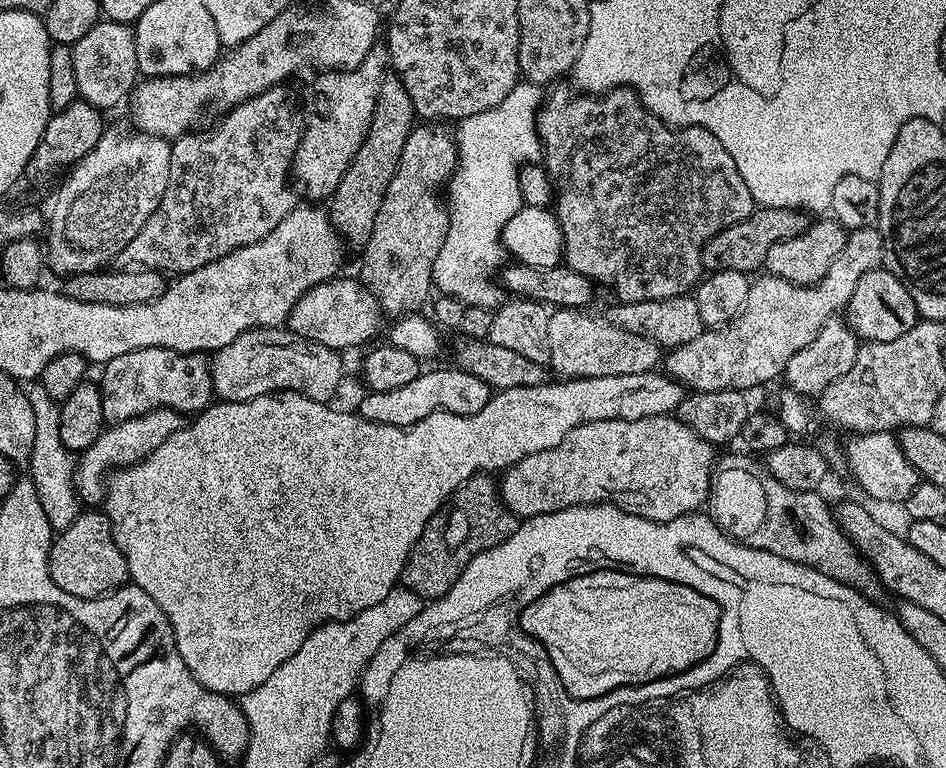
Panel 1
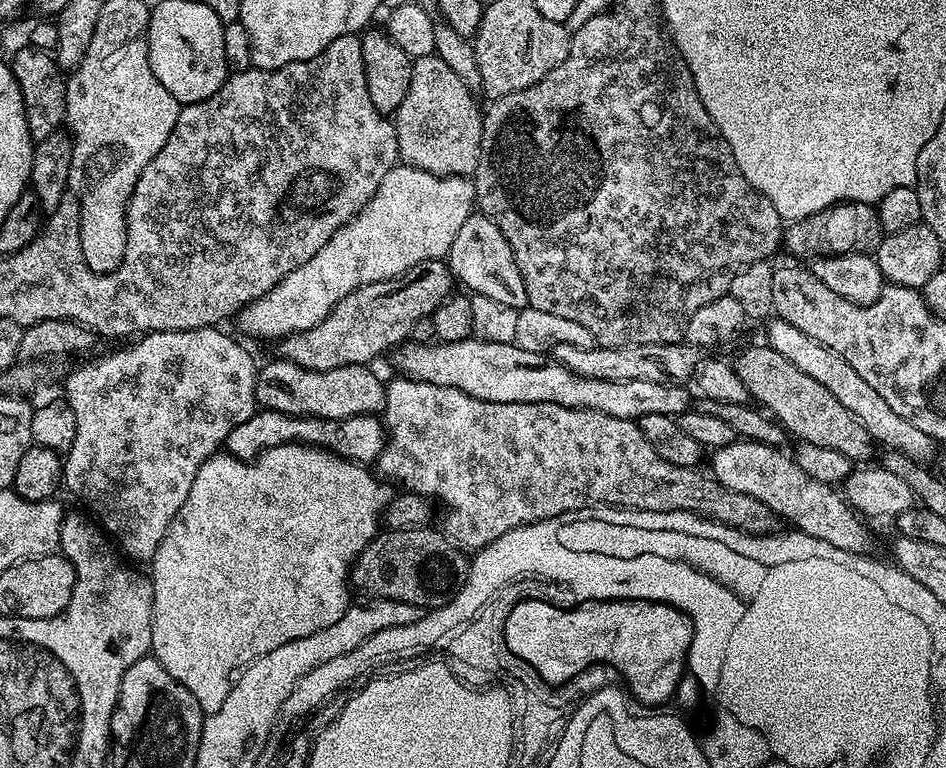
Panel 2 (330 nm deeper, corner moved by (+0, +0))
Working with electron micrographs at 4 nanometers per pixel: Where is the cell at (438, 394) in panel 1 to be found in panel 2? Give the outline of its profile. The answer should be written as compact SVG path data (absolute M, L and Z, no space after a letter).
M257 410L250 419L234 426L226 441L226 452L239 460L255 460L266 448L283 444L310 444L365 466L371 465L384 448L386 429L379 415L351 416L345 420L327 420L317 416L287 416L281 412Z

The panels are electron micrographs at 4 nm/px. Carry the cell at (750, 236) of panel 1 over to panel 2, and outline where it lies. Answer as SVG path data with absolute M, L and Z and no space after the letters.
M841 202L831 204L828 208L818 210L801 220L793 220L783 229L782 248L790 255L797 256L797 261L811 262L822 256L844 256L848 252L871 253L880 245L882 229L880 227L880 213L873 205L862 202Z

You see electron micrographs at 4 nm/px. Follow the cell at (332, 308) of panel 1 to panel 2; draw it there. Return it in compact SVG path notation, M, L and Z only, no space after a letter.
M469 338L458 342L418 344L405 342L391 353L401 377L430 382L434 386L450 386L486 402L507 404L557 404L567 408L589 408L614 418L639 422L646 414L666 414L679 418L689 411L690 396L683 383L642 382L634 378L626 382L606 382L602 378L582 378L551 355L522 350L517 344L486 342Z

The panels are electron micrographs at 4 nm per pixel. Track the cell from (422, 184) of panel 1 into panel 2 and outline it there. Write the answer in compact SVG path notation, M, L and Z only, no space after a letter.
M435 54L418 56L413 59L410 74L410 90L406 90L406 98L402 98L402 106L394 113L396 137L398 138L399 159L418 170L426 170L435 176L467 176L471 177L478 166L480 147L482 146L482 126L484 117L482 108L476 105L473 89L469 88L442 58Z

